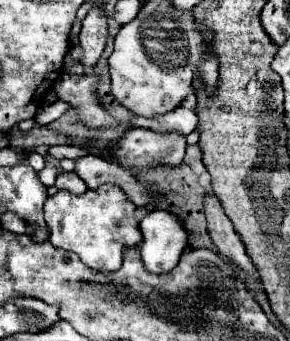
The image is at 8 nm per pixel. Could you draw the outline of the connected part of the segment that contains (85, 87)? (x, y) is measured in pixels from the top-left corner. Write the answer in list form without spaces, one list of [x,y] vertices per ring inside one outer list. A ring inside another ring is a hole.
[[[62,76],[54,84],[54,92],[60,100],[76,108],[80,120],[90,128],[112,128],[116,120],[102,108],[96,98],[96,76]]]

